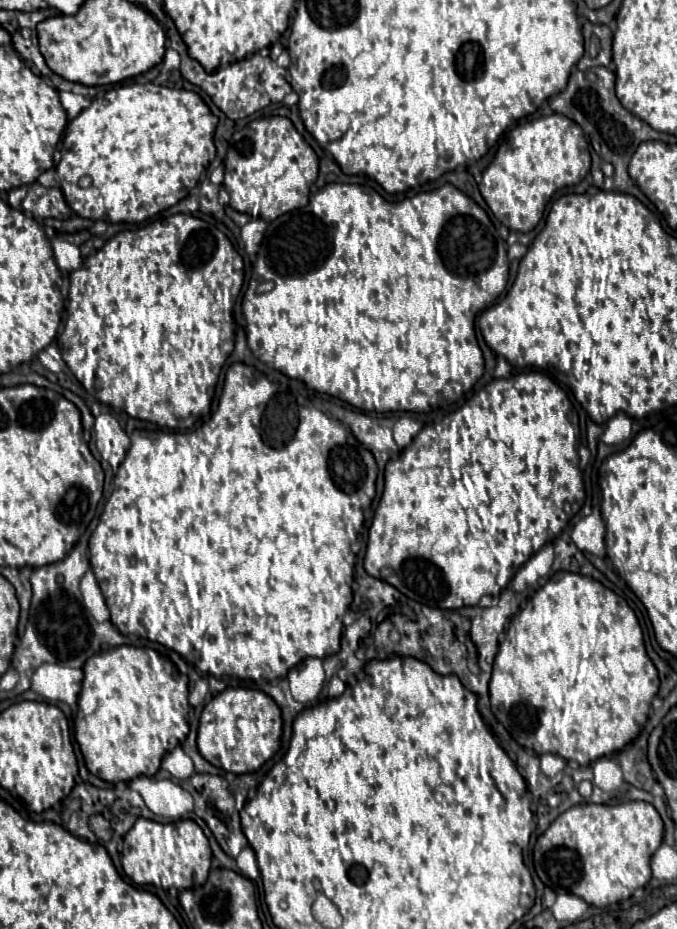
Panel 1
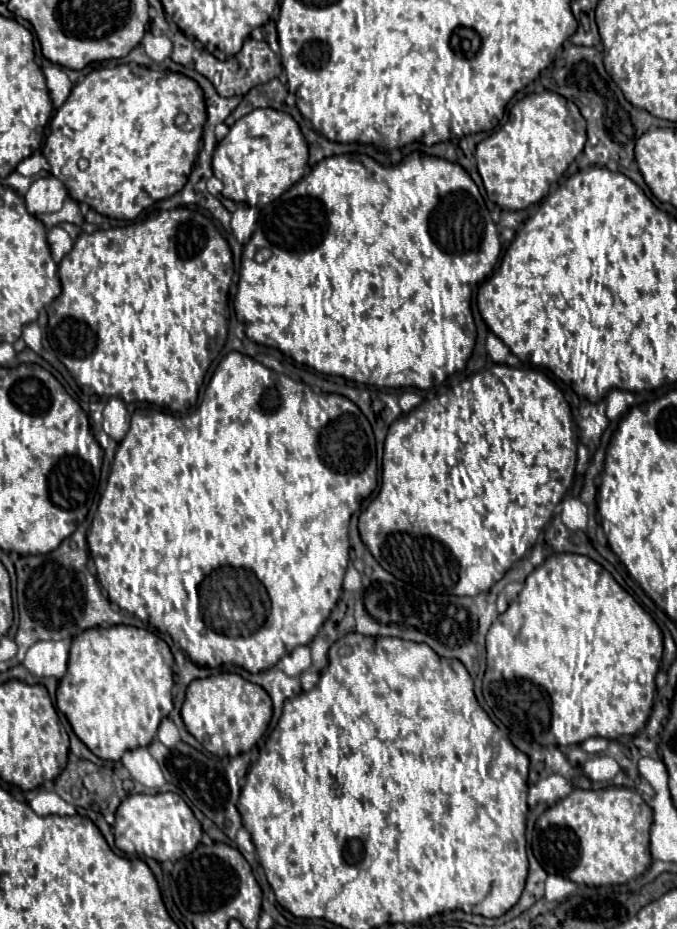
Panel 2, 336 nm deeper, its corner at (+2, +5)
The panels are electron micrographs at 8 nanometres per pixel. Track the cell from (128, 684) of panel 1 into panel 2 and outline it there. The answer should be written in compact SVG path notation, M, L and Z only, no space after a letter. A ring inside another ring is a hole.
M113 625L113 627L93 627L81 631L69 649L67 675L59 681L57 707L65 713L75 735L101 759L119 761L127 749L145 747L153 741L159 721L173 709L171 689L173 689L173 655L163 639L147 629Z

